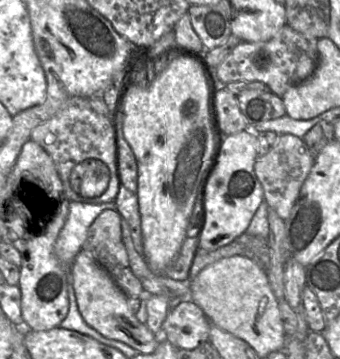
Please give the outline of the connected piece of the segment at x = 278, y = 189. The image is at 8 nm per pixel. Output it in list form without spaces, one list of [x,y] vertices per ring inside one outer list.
[[[291,134],[279,135],[273,148],[267,154],[257,157],[254,171],[263,187],[264,201],[268,209],[275,210],[282,219],[288,218],[314,159],[315,155],[308,150],[303,140]]]

